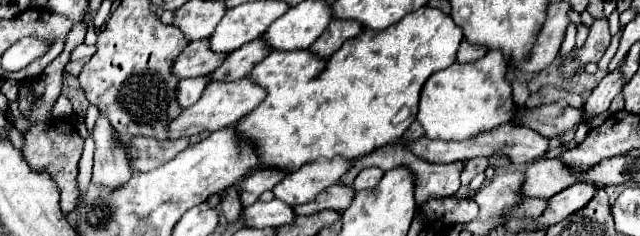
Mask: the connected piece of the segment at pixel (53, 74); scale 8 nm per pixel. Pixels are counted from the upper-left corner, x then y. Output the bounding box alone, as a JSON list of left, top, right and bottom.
[24,23,87,214]

